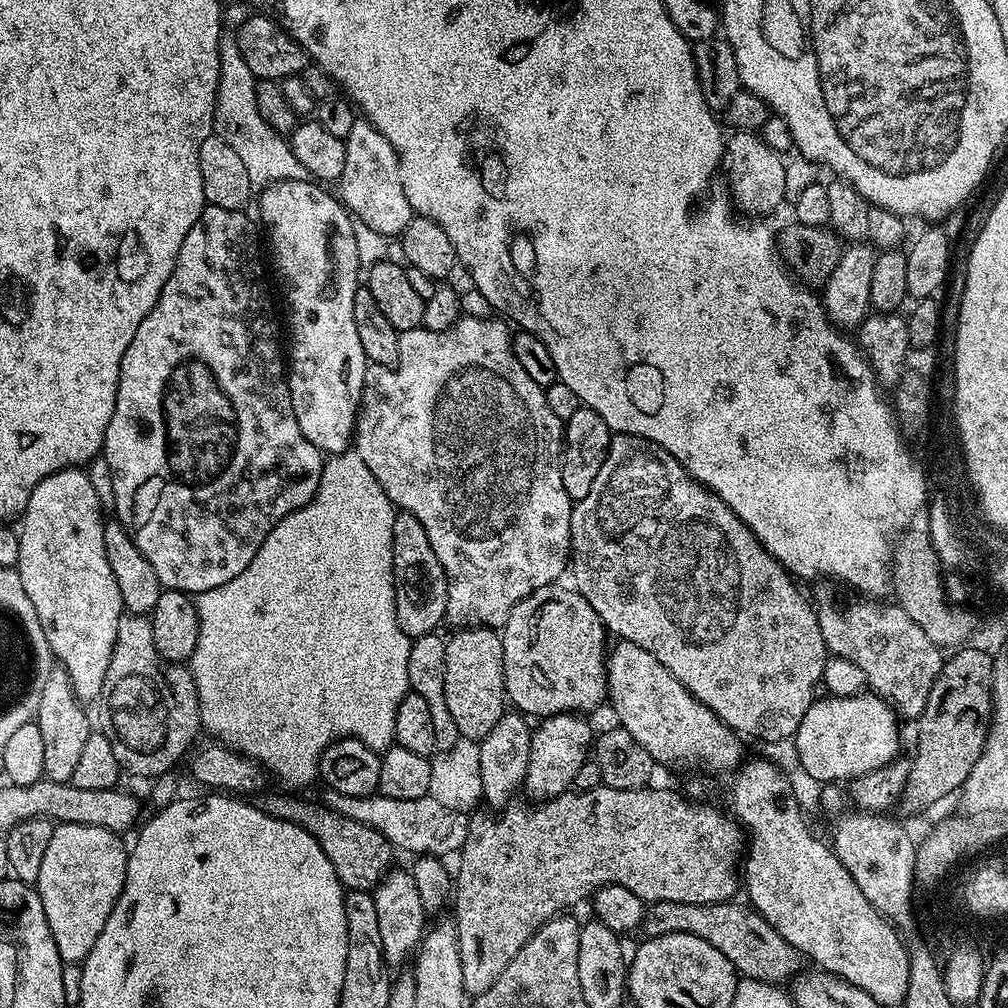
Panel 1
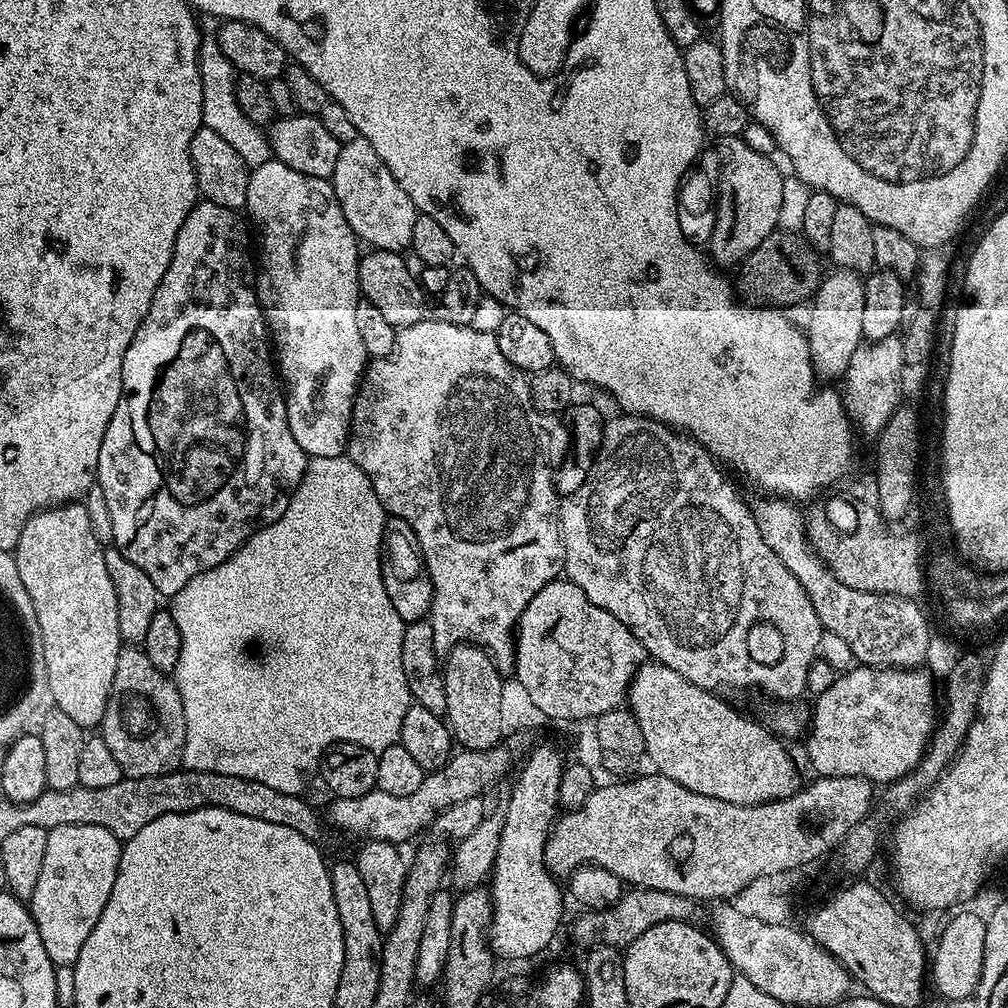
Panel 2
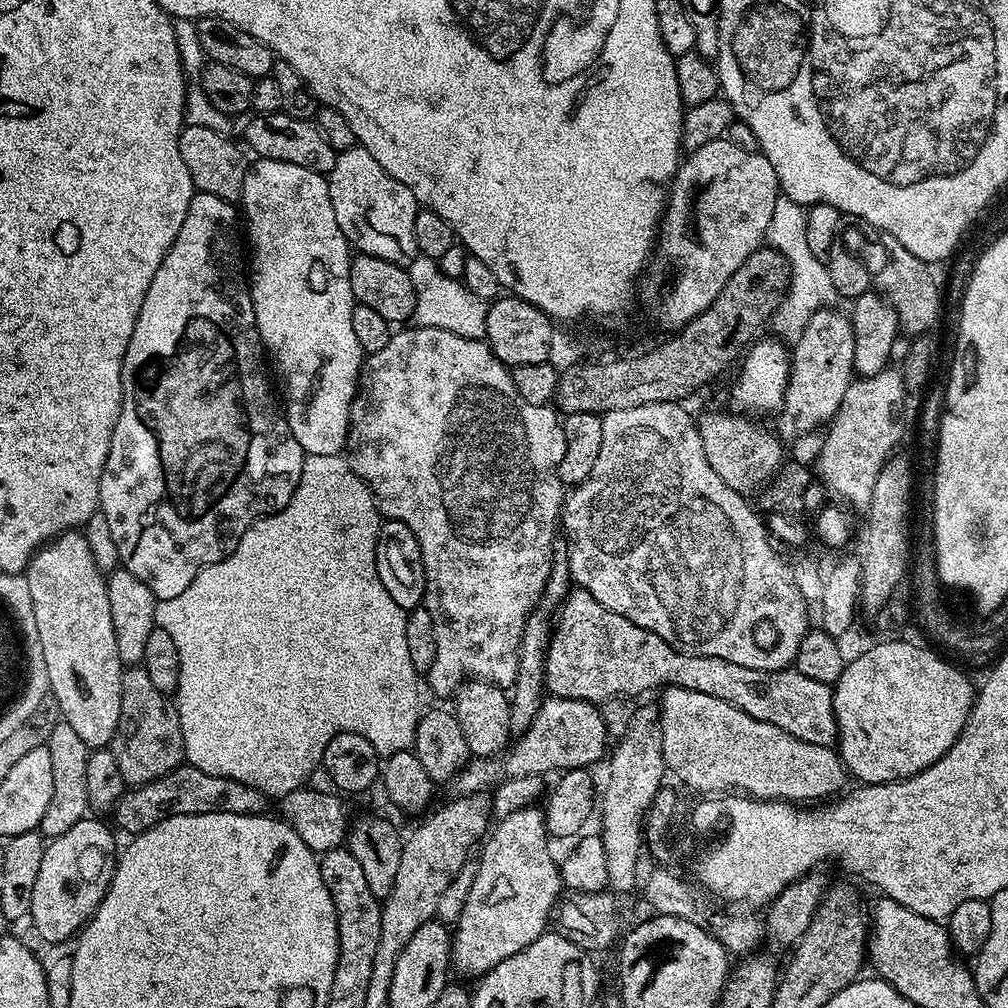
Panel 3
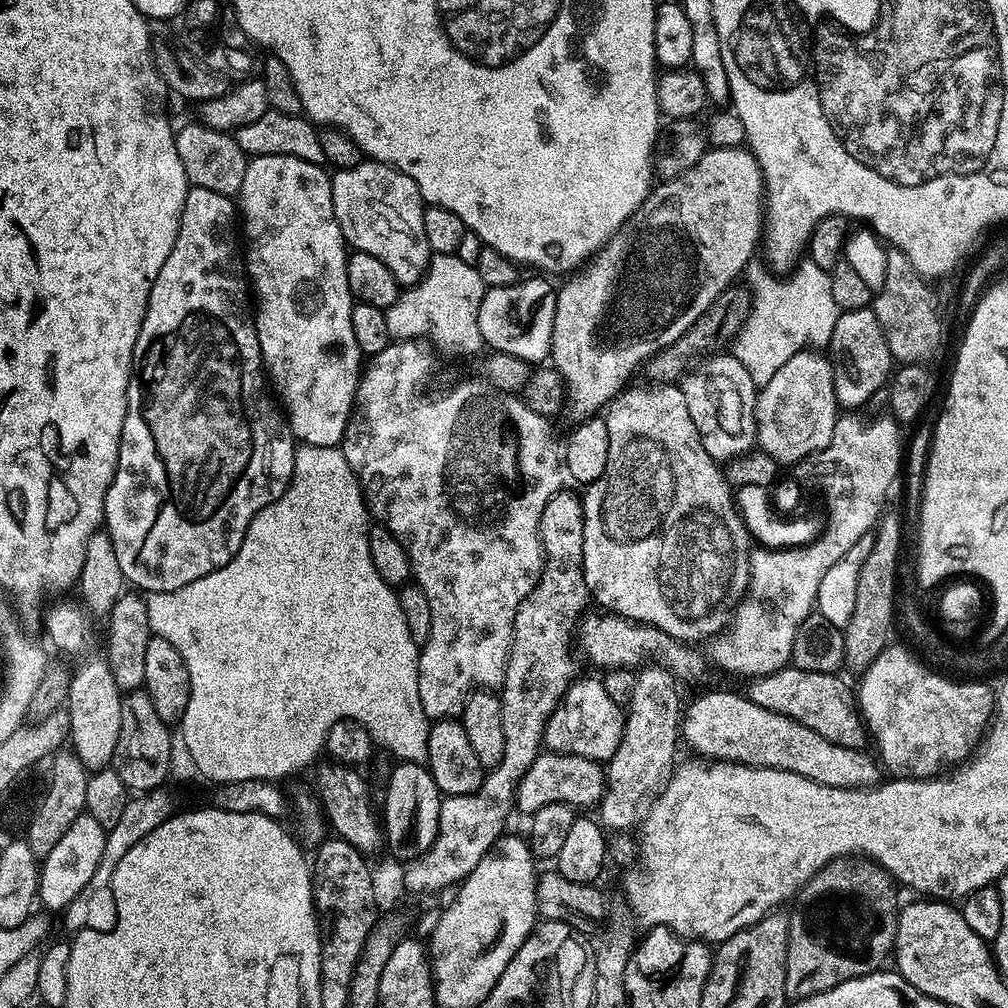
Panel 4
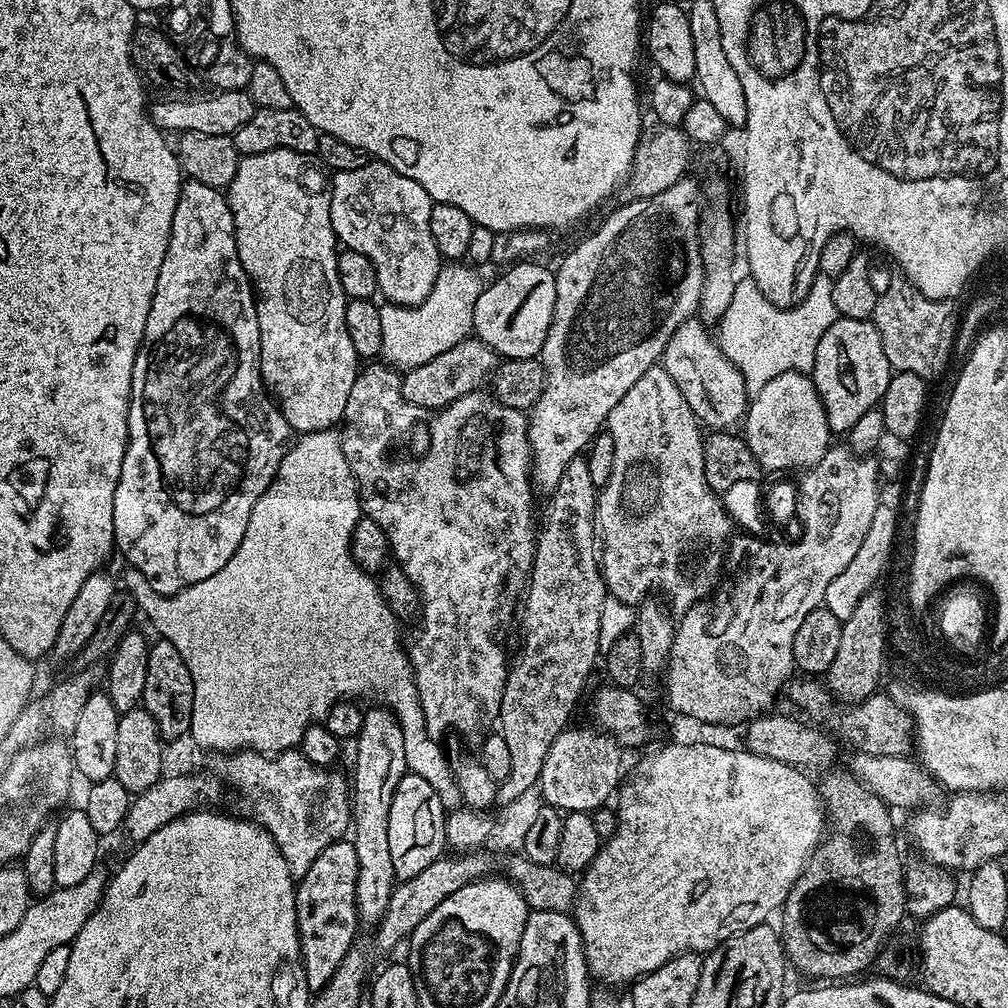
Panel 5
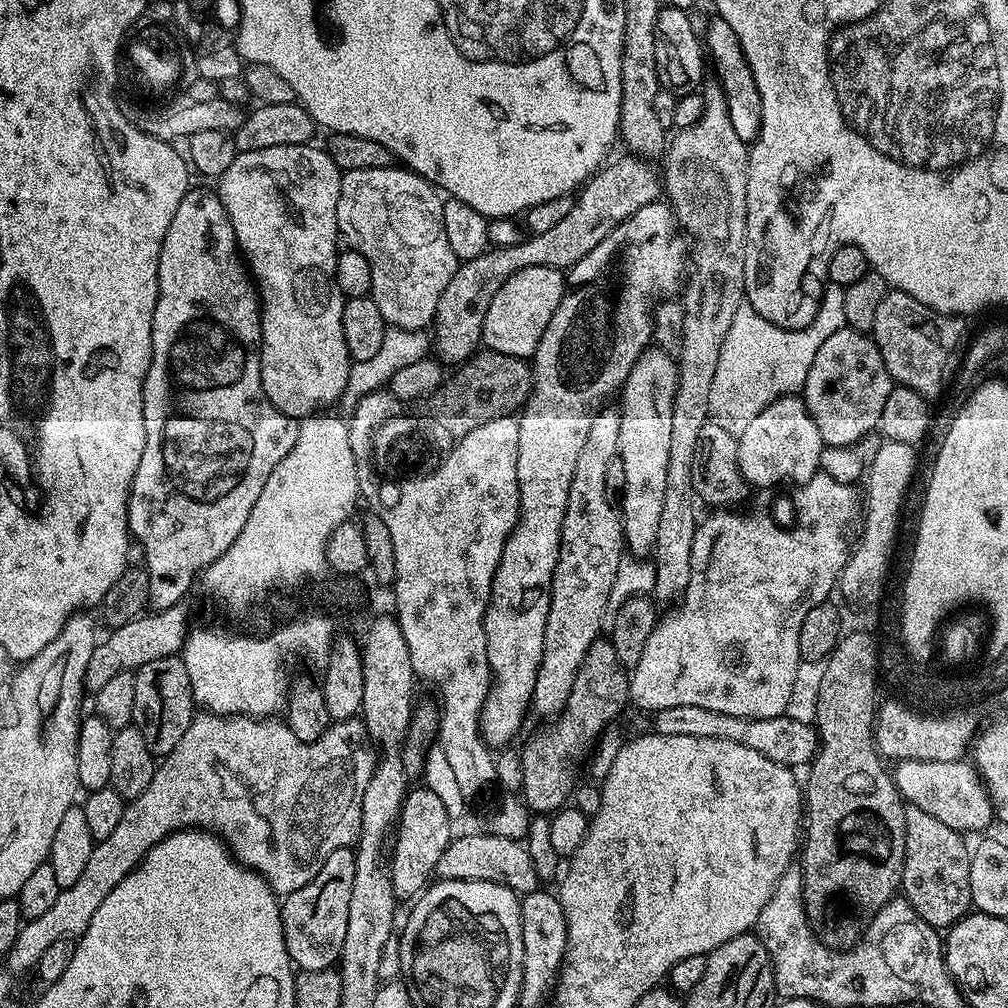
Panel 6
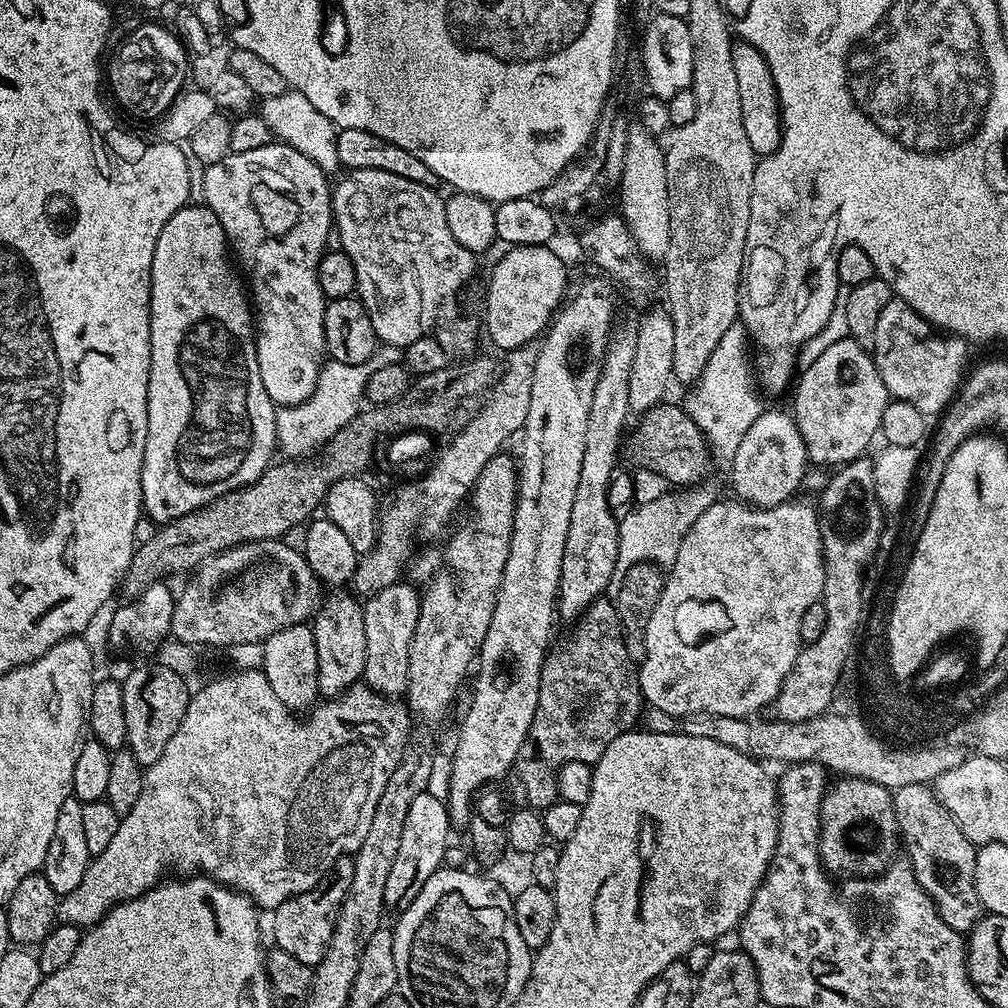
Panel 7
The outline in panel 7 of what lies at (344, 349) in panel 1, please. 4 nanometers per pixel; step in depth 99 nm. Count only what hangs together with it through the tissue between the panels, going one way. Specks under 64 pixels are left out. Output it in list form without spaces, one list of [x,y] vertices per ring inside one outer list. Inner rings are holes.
[[[273,142],[258,146],[258,150],[229,152],[226,158],[222,158],[222,162],[207,165],[202,181],[203,203],[214,210],[214,214],[218,214],[218,222],[222,222],[222,230],[228,236],[238,264],[240,259],[242,272],[244,267],[246,280],[248,275],[250,296],[255,301],[256,357],[262,374],[262,386],[266,386],[266,394],[270,394],[273,404],[277,406],[306,402],[318,382],[320,369],[326,363],[326,297],[318,282],[318,266],[329,247],[328,232],[330,236],[334,228],[334,188],[331,183],[328,185],[328,180],[329,173],[323,172],[310,158],[306,158],[306,154],[298,154],[298,150],[289,144]]]

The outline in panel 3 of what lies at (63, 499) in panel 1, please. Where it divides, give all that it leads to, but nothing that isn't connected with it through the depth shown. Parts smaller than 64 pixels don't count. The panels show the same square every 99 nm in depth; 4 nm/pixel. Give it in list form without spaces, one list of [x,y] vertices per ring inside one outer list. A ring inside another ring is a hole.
[[[73,530],[55,536],[37,548],[28,562],[26,575],[30,586],[30,602],[34,602],[38,642],[42,642],[42,658],[46,658],[48,690],[54,698],[58,698],[63,723],[70,725],[90,750],[108,748],[118,730],[125,669],[118,658],[118,642],[114,642],[114,618],[110,618],[105,573],[94,562],[83,531]]]

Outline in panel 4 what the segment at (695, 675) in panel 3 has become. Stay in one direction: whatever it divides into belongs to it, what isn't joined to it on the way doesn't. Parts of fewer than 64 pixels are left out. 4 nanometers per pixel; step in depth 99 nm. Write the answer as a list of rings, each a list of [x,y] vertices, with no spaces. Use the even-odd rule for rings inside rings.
[[[600,614],[604,616],[585,615],[579,621],[578,631],[574,640],[578,645],[578,652],[585,656],[596,668],[611,670],[614,668],[639,669],[649,661],[655,662],[659,667],[665,668],[676,677],[677,681],[700,680],[704,676],[705,655],[695,652],[691,643],[670,638],[657,628],[648,624],[638,624],[635,620],[627,620],[624,616],[615,614]],[[789,666],[780,668],[765,676],[755,677],[746,689],[748,699],[758,706],[774,714],[780,714],[814,730],[814,734],[822,734],[830,742],[847,748],[865,747],[866,729],[860,719],[858,705],[854,699],[853,689],[848,689],[844,680],[839,680],[837,673],[810,673]]]

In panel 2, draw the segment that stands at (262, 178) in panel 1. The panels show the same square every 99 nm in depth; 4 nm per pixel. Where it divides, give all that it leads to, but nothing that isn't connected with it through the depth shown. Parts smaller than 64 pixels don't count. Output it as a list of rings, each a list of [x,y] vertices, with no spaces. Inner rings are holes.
[[[204,38],[200,41],[200,77],[202,78],[202,118],[203,127],[214,130],[232,149],[238,153],[238,158],[248,164],[249,169],[262,166],[268,159],[268,137],[265,129],[260,128],[250,118],[242,114],[236,101],[236,67],[222,54],[218,42],[214,38]]]

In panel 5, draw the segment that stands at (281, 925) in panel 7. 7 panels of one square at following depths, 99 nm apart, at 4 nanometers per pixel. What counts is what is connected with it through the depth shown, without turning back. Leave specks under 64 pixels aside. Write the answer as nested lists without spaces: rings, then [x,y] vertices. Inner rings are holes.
[[[341,838],[336,840],[306,870],[304,876],[299,877],[296,885],[296,925],[300,934],[300,957],[304,962],[308,987],[312,990],[324,988],[342,966],[342,958],[354,947],[352,940],[358,929],[356,915],[356,887],[358,886],[358,854],[354,850],[351,839]]]

